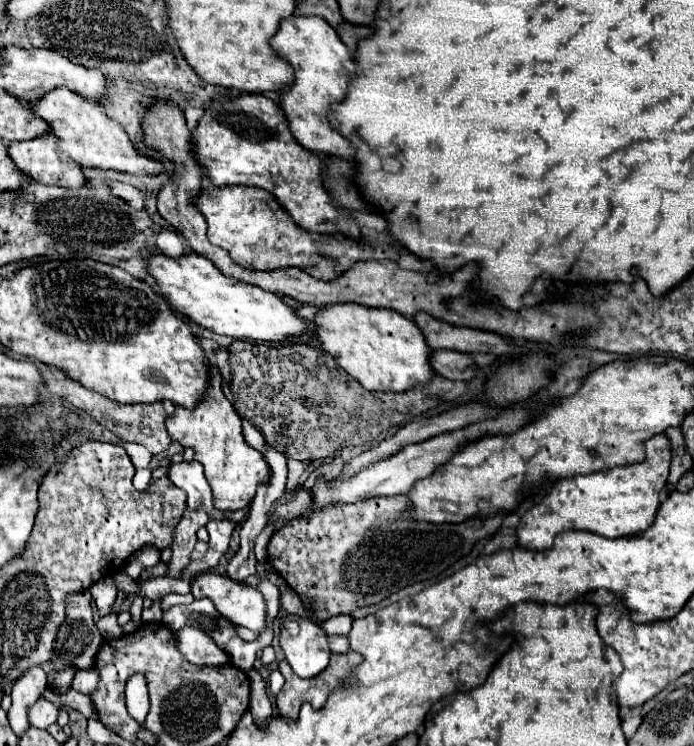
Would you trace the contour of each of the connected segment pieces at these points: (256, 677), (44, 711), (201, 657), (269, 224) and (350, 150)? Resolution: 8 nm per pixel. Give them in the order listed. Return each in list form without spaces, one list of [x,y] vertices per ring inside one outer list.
[[[251,669],[249,671],[249,679],[251,679],[251,705],[249,705],[249,711],[253,713],[255,721],[259,727],[267,725],[267,721],[273,717],[271,715],[271,701],[267,697],[267,689],[265,689],[265,681],[261,679],[259,671]]]
[[[41,697],[33,707],[29,707],[31,725],[39,727],[39,729],[47,729],[49,725],[57,723],[57,715],[59,715],[59,709],[45,697]]]
[[[183,627],[175,633],[177,637],[177,647],[185,655],[187,661],[195,665],[207,665],[207,667],[221,667],[229,665],[229,655],[207,637],[201,629],[195,627]]]
[[[211,185],[199,193],[195,205],[207,219],[209,241],[229,251],[231,259],[241,267],[259,271],[299,267],[311,277],[323,281],[331,281],[339,275],[335,273],[337,261],[321,255],[311,235],[305,229],[299,229],[299,225],[295,225],[279,205],[275,205],[275,197],[271,197],[271,193],[263,193],[263,189]]]
[[[293,15],[285,19],[279,31],[275,33],[275,37],[271,39],[271,45],[295,69],[293,87],[283,91],[279,99],[279,105],[285,111],[293,137],[311,151],[355,161],[357,149],[351,145],[351,141],[339,135],[335,129],[331,129],[331,123],[327,117],[327,109],[345,99],[349,83],[357,75],[355,55],[343,45],[343,41],[339,41],[339,35],[335,33],[335,29],[327,25],[327,21],[323,21],[321,17]]]

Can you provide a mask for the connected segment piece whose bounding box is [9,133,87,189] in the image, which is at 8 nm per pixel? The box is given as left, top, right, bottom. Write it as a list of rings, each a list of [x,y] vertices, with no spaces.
[[[51,133],[31,141],[9,143],[9,155],[25,175],[31,175],[43,185],[59,185],[69,189],[81,189],[87,185],[81,165],[75,165],[75,161],[63,155],[59,149],[59,139]]]

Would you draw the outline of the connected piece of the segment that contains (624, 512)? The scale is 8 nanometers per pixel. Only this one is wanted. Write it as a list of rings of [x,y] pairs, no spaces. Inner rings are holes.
[[[661,433],[651,437],[645,445],[645,459],[633,465],[615,466],[589,475],[573,475],[553,483],[551,491],[535,501],[519,519],[515,529],[517,543],[531,551],[551,549],[553,539],[561,531],[581,529],[603,537],[625,537],[645,531],[659,507],[659,493],[669,475],[669,439]]]

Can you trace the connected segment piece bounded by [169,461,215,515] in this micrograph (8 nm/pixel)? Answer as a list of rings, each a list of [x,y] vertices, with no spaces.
[[[199,461],[173,463],[169,469],[169,479],[187,493],[187,509],[203,509],[205,513],[213,515],[213,493]]]

